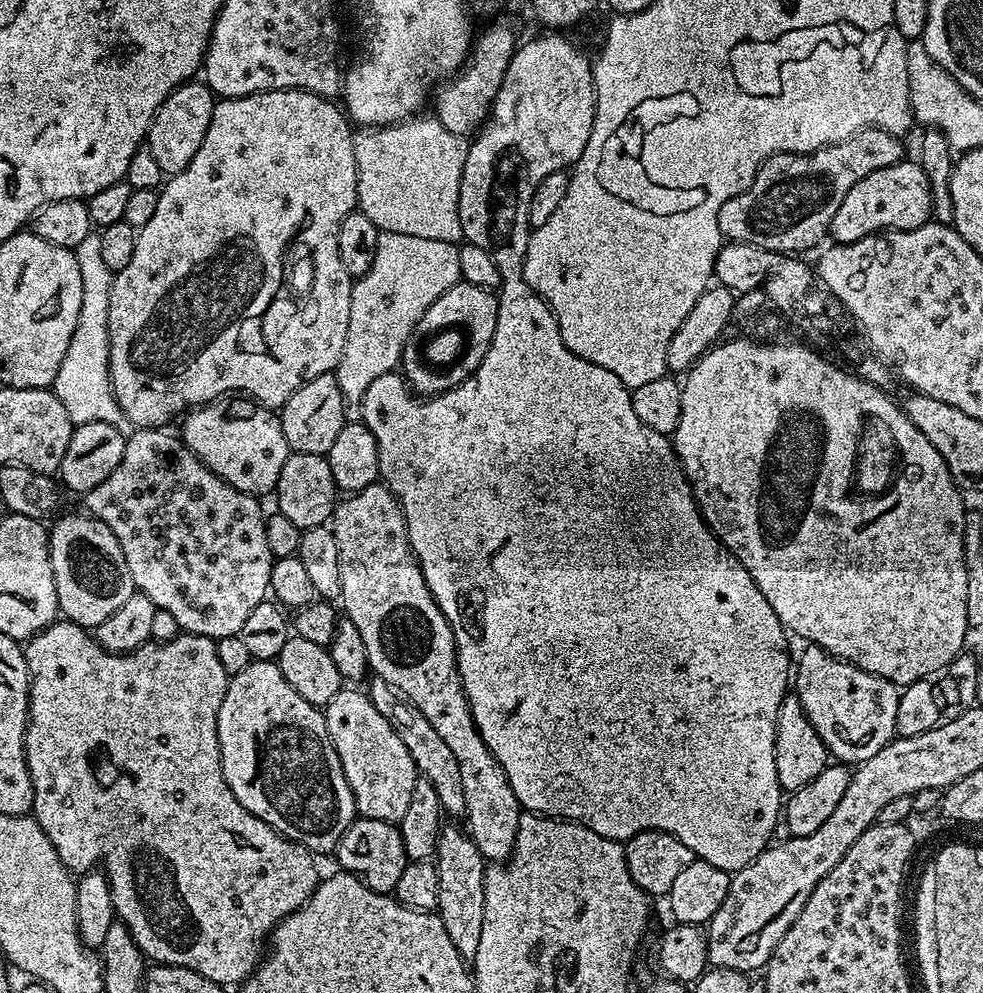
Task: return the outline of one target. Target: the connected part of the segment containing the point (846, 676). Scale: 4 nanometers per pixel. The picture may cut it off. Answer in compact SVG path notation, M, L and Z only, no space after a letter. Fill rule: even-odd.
M805 643L803 647L794 660L794 695L802 702L810 726L828 748L829 757L845 766L874 758L896 736L901 689L886 678L831 656L816 644Z

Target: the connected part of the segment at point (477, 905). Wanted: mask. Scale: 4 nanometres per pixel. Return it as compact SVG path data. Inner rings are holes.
M441 827L436 843L434 865L438 876L438 902L435 911L454 942L454 950L466 962L475 961L478 942L482 938L482 918L486 914L486 894L484 893L484 870L486 861L463 827Z

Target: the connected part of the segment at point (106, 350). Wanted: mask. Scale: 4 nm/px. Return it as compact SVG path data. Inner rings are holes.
M99 234L87 236L74 251L78 258L78 270L82 274L82 310L78 310L78 326L74 326L74 338L70 338L66 358L62 358L62 366L58 366L58 374L54 378L51 391L55 392L58 402L66 406L66 414L70 414L70 422L74 426L90 422L106 422L114 426L118 434L127 438L136 433L137 427L130 422L130 418L126 418L126 414L122 414L122 406L118 406L110 378L110 290L114 273L102 259L102 238Z

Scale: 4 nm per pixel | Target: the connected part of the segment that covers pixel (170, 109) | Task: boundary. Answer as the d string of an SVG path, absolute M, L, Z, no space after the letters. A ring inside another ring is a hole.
M203 82L180 84L162 102L162 106L152 117L146 146L154 154L154 162L158 162L165 177L176 176L182 170L186 170L190 162L194 162L194 154L198 154L198 146L202 146L202 138L206 138L206 130L210 130L210 118L214 114L217 103L217 97L212 89Z

